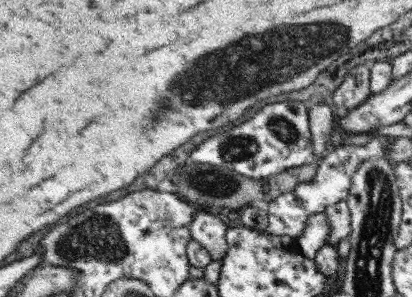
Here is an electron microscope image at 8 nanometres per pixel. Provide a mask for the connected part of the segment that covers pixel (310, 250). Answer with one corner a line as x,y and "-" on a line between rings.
328,215
310,216
306,230
298,240
303,255
315,259
318,256
318,251
327,245
332,233
333,228

